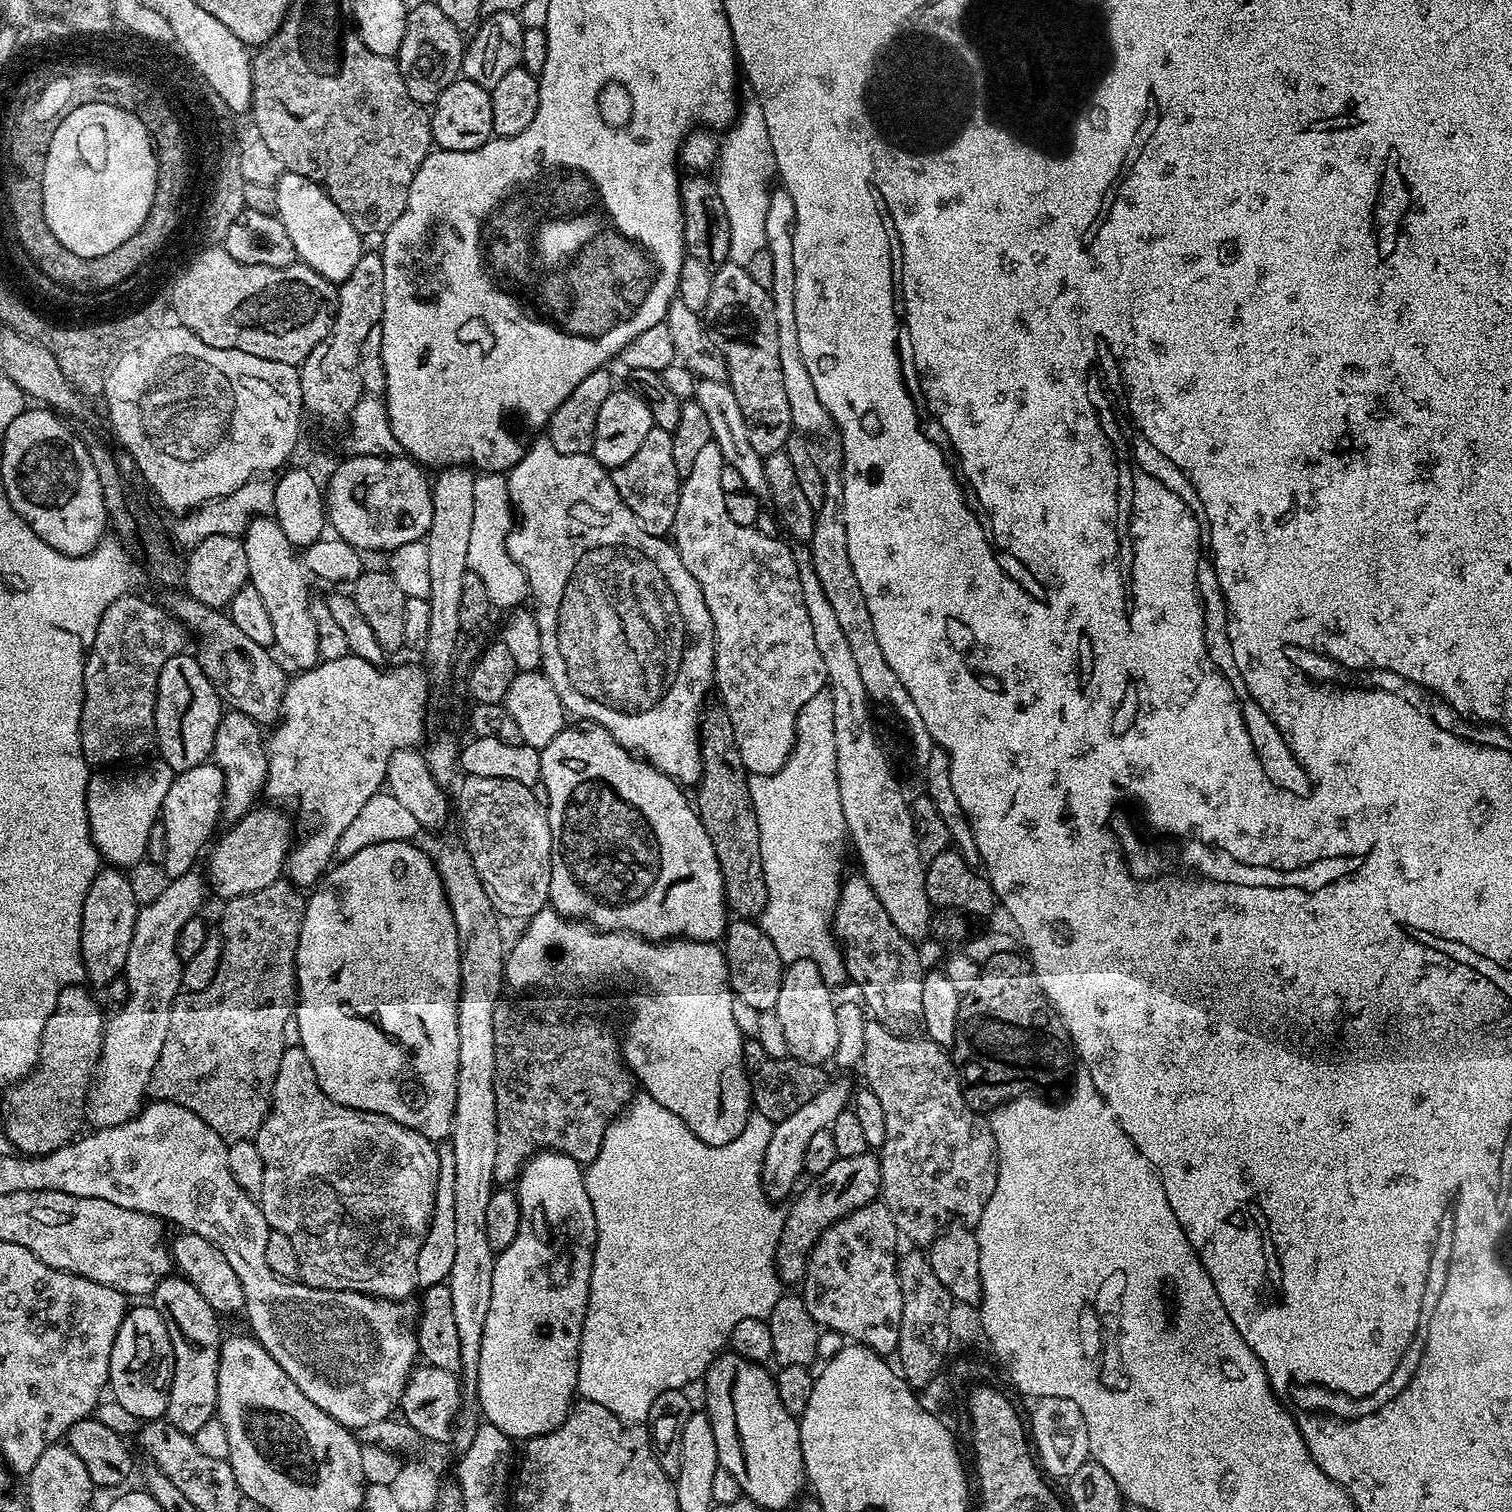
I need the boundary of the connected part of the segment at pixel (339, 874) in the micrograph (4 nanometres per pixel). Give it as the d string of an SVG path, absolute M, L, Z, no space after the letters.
M399 840L398 842L378 842L374 846L366 846L358 850L350 858L339 861L335 866L329 867L322 879L315 885L314 891L307 897L304 921L300 927L300 941L296 947L296 987L298 999L294 1005L294 1014L298 1018L298 1034L300 1035L299 1047L306 1050L306 1058L310 1058L310 1066L314 1066L314 1074L318 1074L318 1086L335 1104L341 1104L344 1108L353 1108L355 1112L373 1112L382 1114L410 1130L418 1130L427 1140L433 1142L447 1141L452 1134L452 1119L454 1118L454 1102L458 1094L458 1002L460 1001L460 947L458 946L458 934L454 926L454 914L448 905L448 896L444 893L444 887L440 881L440 875L436 869L436 861L431 855L427 856L420 848L415 848L415 843Z

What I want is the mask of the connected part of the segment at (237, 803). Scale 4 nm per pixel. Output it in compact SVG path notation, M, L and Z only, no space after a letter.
M225 711L220 717L220 725L214 738L211 759L219 766L224 775L224 803L222 805L222 816L225 821L235 822L243 818L257 803L256 795L259 797L264 790L264 784L268 780L268 749L265 737L262 735L261 725L256 724L246 714L241 712Z

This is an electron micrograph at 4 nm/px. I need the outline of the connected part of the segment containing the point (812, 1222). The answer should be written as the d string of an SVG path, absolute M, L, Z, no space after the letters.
M872 1152L854 1155L851 1158L837 1157L833 1166L810 1183L784 1212L782 1234L776 1247L776 1276L781 1285L799 1285L808 1265L808 1255L818 1238L834 1222L849 1216L854 1210L873 1203L879 1197L881 1166L879 1157Z

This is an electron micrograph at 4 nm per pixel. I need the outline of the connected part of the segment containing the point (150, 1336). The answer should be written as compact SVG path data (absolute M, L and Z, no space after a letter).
M151 1306L129 1307L128 1313L124 1315L122 1326L114 1338L114 1350L110 1350L108 1388L113 1398L120 1403L122 1411L137 1416L137 1421L161 1419L168 1411L168 1395L173 1374L174 1346L170 1346L170 1334L166 1330L166 1322L161 1318L160 1311Z

